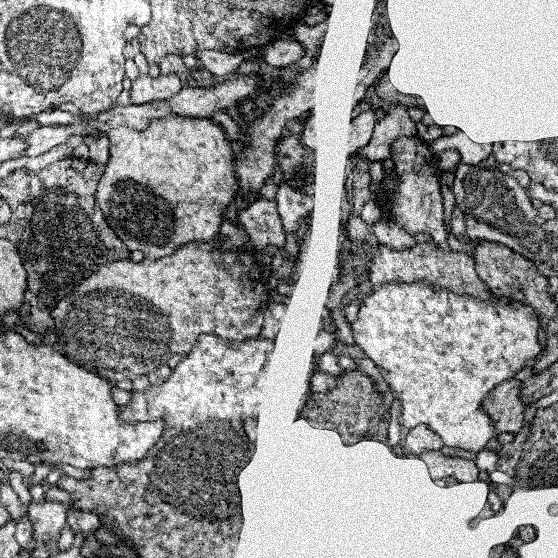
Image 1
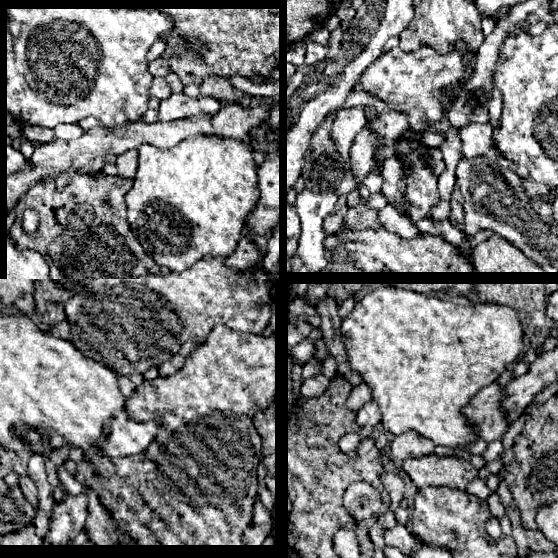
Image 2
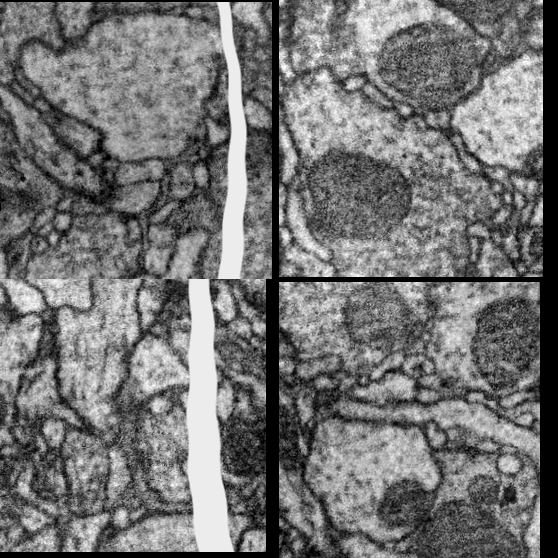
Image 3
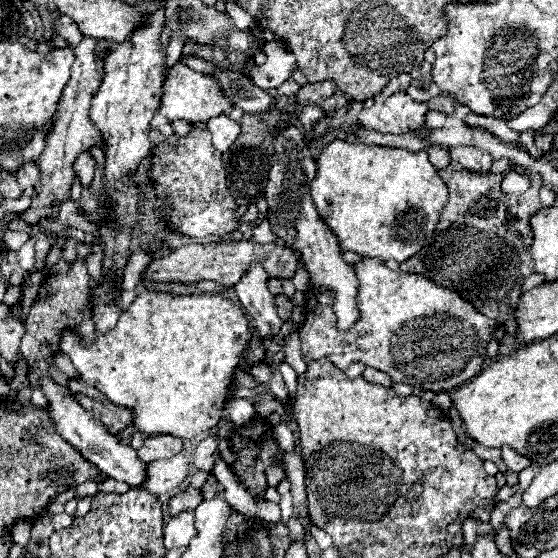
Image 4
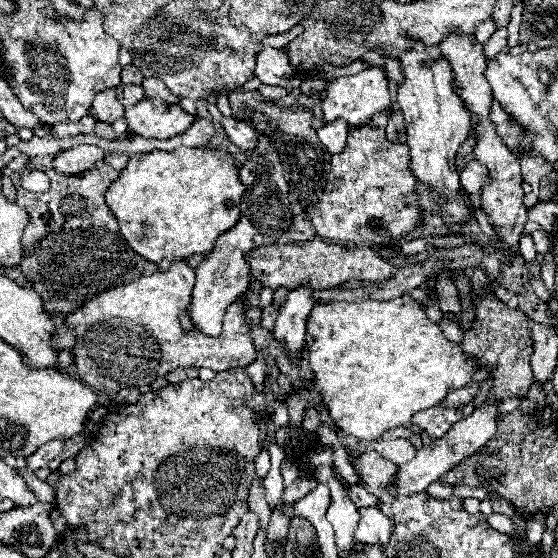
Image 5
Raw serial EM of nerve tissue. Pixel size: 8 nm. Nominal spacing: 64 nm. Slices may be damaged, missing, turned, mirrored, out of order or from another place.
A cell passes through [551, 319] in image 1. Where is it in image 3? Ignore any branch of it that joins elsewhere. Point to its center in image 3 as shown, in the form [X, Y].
[27, 15]

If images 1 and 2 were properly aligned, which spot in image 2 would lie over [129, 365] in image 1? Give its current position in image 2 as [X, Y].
[143, 355]

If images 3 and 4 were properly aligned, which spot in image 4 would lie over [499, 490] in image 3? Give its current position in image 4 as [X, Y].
[500, 210]

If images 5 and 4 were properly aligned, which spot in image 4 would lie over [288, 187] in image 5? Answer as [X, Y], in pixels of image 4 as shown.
[269, 187]

